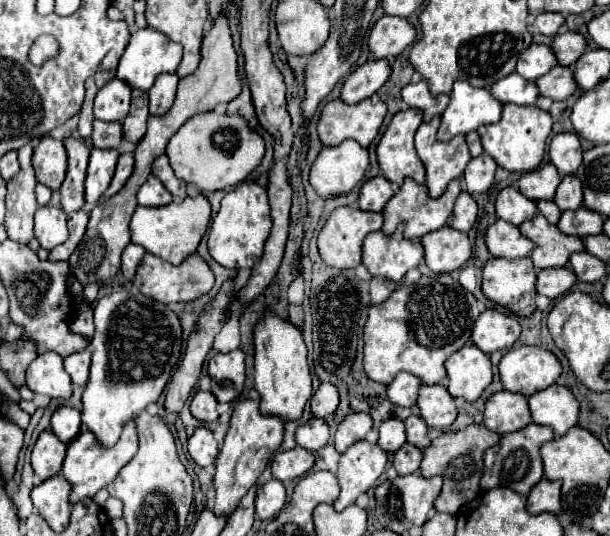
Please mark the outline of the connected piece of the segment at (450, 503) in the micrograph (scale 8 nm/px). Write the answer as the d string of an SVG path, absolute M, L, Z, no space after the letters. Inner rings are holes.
M471 424L463 430L457 432L443 432L437 436L425 450L423 450L423 460L421 460L421 476L431 478L431 476L441 476L443 478L443 488L441 494L435 500L435 510L437 512L447 512L447 514L457 514L457 510L475 500L479 496L479 480L483 474L483 452L499 442L499 434L491 432L483 424Z

